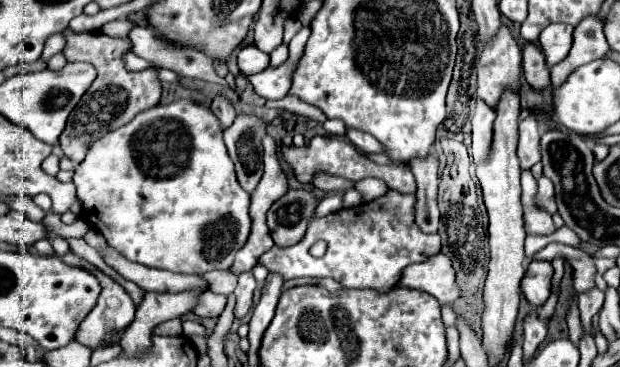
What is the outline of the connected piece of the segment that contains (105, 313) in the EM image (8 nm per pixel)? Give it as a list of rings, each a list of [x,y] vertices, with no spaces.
[[[87,261],[87,271],[93,271],[93,275],[99,279],[103,291],[99,295],[99,301],[95,309],[85,317],[85,321],[79,325],[75,339],[83,345],[91,345],[93,349],[97,345],[109,343],[111,335],[117,329],[127,327],[135,319],[135,305],[131,297],[125,293],[125,289],[115,283],[111,277],[107,277],[103,271],[99,271],[95,265]]]

